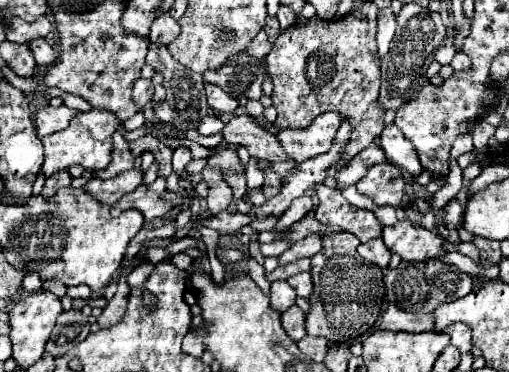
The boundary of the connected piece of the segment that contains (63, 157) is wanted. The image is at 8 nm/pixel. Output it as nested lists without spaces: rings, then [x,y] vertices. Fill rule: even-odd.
[[[94,107],[86,113],[78,111],[64,131],[48,135],[42,139],[44,153],[46,153],[46,159],[42,165],[44,175],[50,177],[52,173],[56,173],[60,169],[68,169],[70,165],[82,165],[86,171],[106,169],[112,161],[112,149],[114,149],[112,147],[112,135],[118,131],[120,125],[122,125],[122,121],[108,109]]]

